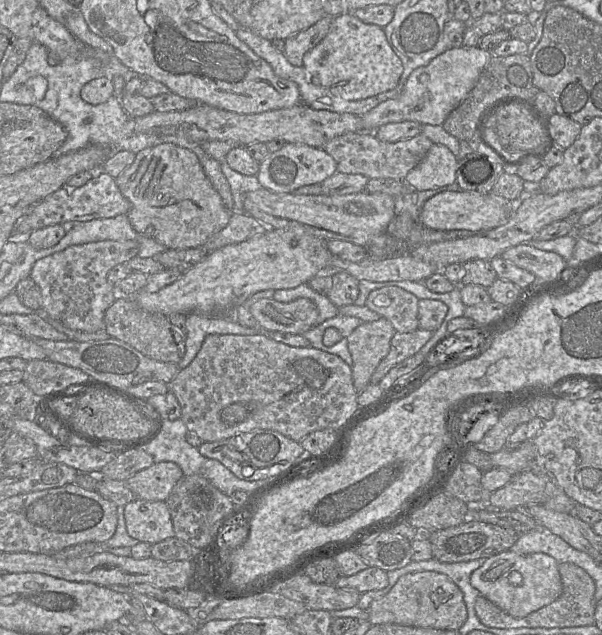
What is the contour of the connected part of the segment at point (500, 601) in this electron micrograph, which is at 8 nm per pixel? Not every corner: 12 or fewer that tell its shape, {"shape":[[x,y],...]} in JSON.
{"shape":[[505,550],[485,559],[471,585],[522,618],[555,601],[559,563]]}

